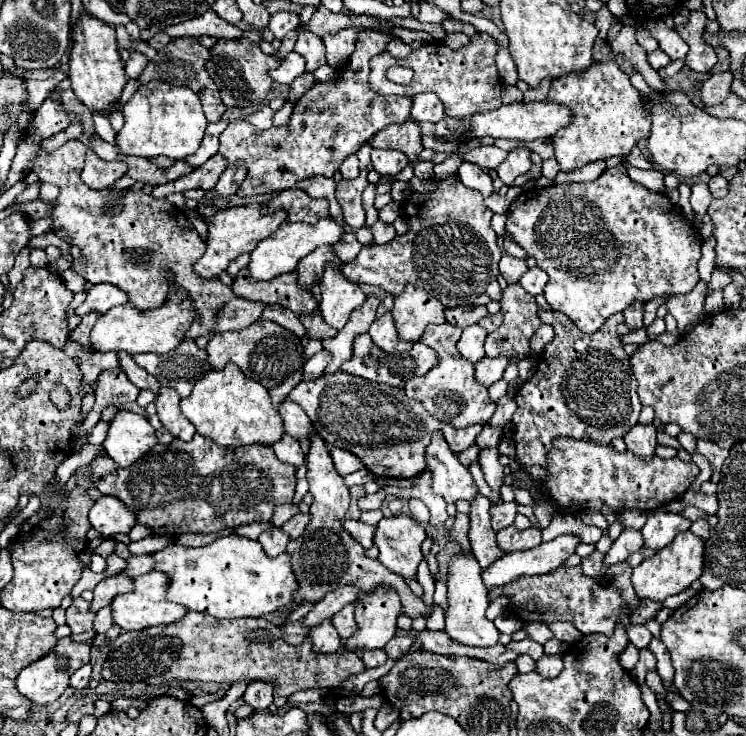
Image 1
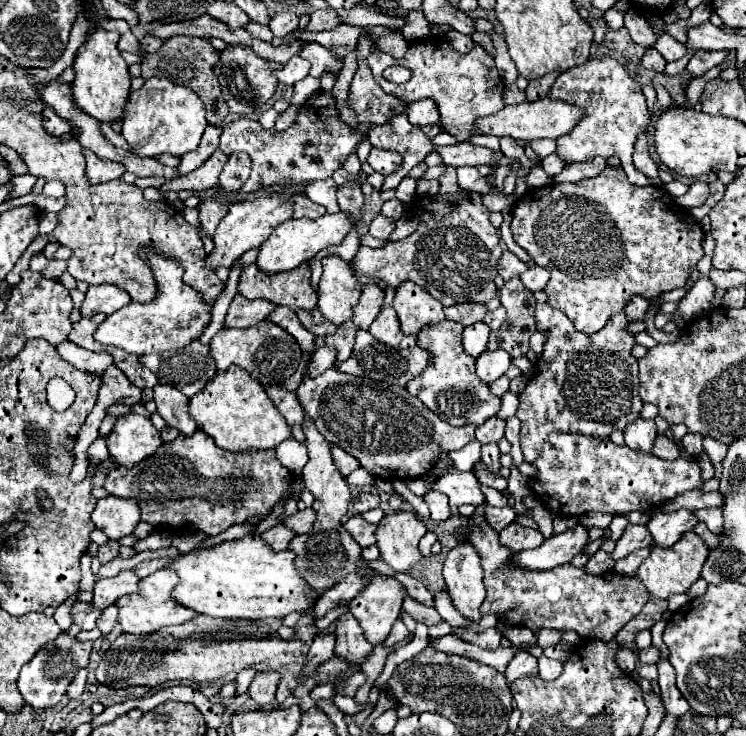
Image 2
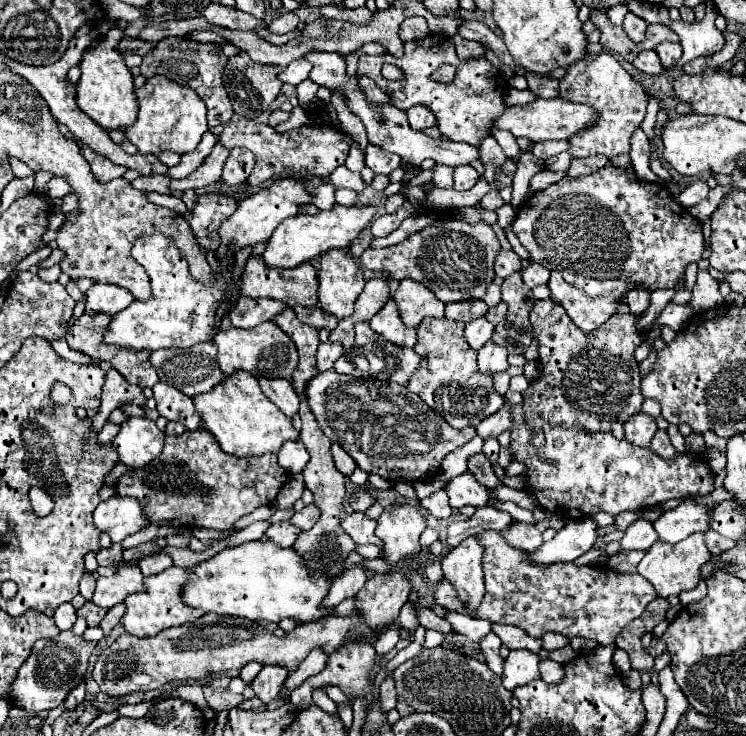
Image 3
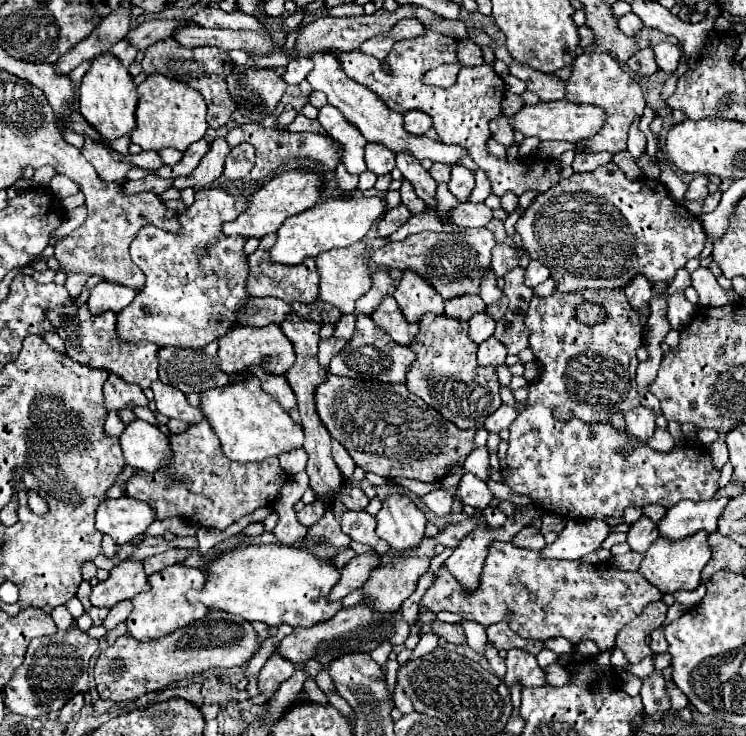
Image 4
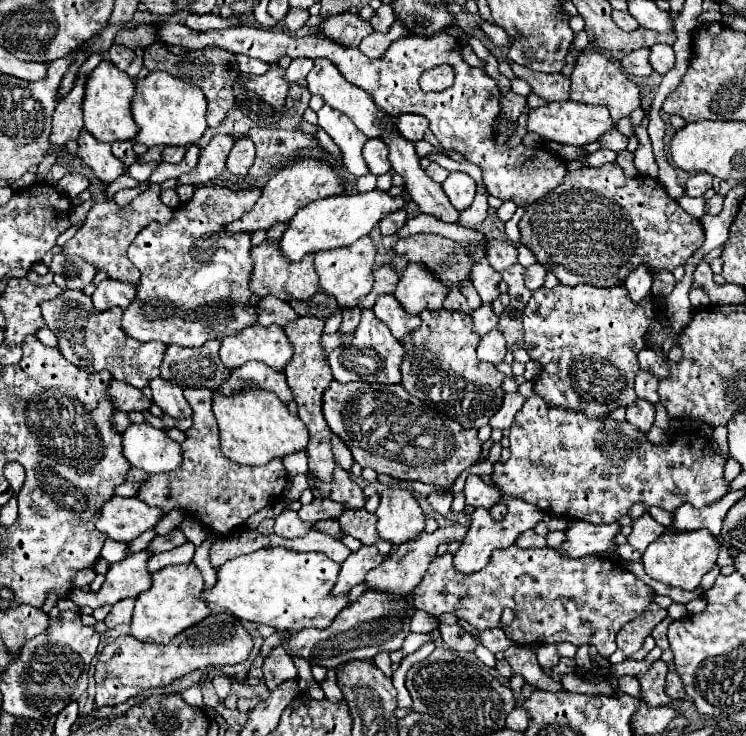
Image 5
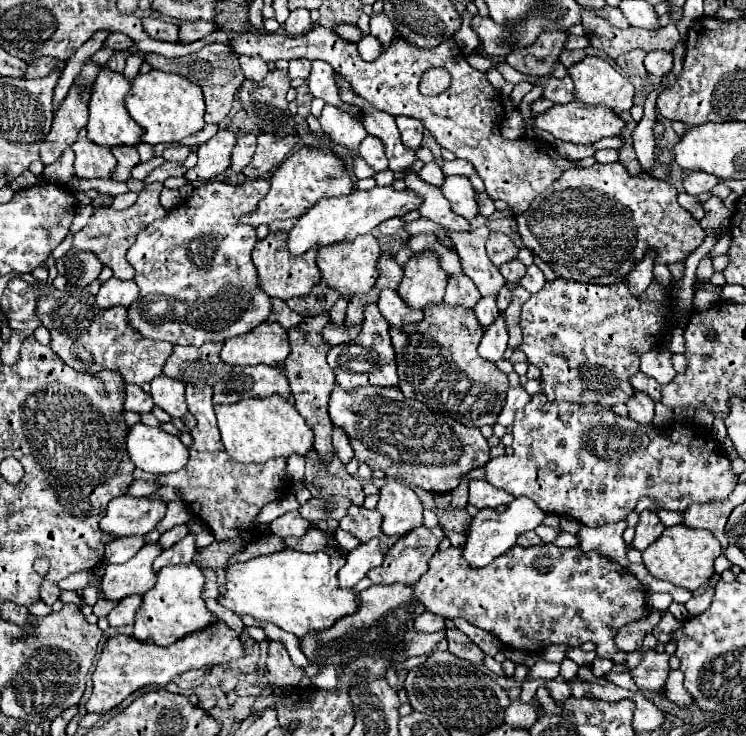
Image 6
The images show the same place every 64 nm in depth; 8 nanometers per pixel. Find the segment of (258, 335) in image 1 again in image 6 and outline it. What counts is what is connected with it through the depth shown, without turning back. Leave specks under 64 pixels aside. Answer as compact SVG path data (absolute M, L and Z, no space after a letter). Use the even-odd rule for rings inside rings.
M260 324L244 336L226 340L222 344L220 360L230 366L248 366L248 364L268 364L278 366L290 354L288 334L280 324Z

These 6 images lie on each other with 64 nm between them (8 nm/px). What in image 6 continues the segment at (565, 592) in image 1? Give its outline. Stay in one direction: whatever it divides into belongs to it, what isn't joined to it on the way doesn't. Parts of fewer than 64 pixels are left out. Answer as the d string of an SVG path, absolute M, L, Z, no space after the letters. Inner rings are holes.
M554 544L544 546L512 546L508 552L498 556L490 566L471 568L462 558L464 545L437 550L430 558L428 572L414 584L416 600L432 614L444 618L466 618L472 626L496 634L506 646L526 652L542 652L550 644L582 646L584 642L594 642L600 658L612 658L618 652L614 644L616 632L634 620L638 620L646 610L646 588L636 580L636 576L600 556L598 552L580 552L578 548L558 548Z

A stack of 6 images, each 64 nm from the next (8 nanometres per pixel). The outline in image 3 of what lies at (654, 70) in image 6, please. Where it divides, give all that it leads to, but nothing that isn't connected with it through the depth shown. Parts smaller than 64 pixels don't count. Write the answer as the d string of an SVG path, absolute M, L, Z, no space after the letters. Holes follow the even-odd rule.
M668 40L660 42L654 50L656 50L656 54L660 56L660 62L662 62L664 68L670 68L670 66L676 64L676 62L680 60L680 56L682 56L682 46L680 46L680 44L674 44L674 42L668 42Z

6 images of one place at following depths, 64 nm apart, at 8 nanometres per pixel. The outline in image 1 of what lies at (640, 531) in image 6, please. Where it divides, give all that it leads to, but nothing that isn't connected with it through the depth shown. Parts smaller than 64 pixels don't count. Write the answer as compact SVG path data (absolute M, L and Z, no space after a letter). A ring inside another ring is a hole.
M622 530L622 534L614 540L612 548L606 552L604 564L610 566L610 564L616 564L616 562L622 562L622 560L626 560L632 552L640 550L642 546L644 546L644 540L642 540L640 530Z

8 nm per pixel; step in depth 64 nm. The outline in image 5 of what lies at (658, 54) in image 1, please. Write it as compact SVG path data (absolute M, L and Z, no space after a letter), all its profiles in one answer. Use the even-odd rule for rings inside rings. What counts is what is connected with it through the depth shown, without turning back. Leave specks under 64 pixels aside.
M640 48L640 50L630 52L626 58L620 60L622 68L634 76L650 76L654 72L654 68L648 66L648 52L650 52L648 48Z

